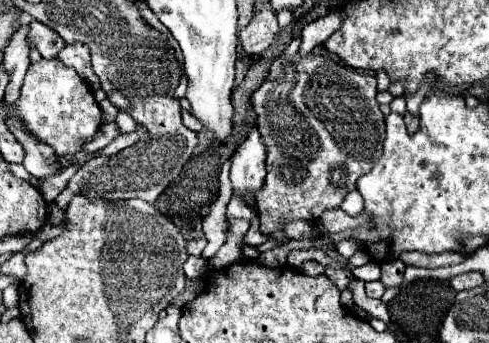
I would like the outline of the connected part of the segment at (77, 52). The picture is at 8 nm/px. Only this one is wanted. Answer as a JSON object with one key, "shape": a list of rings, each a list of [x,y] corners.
{"shape":[[[71,43],[71,45],[67,45],[67,47],[59,53],[59,59],[61,59],[67,67],[73,67],[93,90],[101,87],[99,77],[95,75],[92,70],[89,47],[87,47],[85,43]]]}

